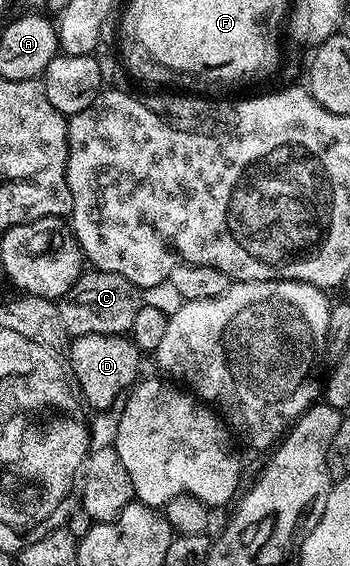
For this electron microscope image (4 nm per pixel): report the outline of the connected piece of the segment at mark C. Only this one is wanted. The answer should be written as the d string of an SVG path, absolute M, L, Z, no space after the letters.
M85 270L80 273L78 282L70 286L68 293L60 297L58 307L62 326L68 331L69 337L75 338L82 334L123 336L131 333L141 303L141 289L122 278L122 274Z

